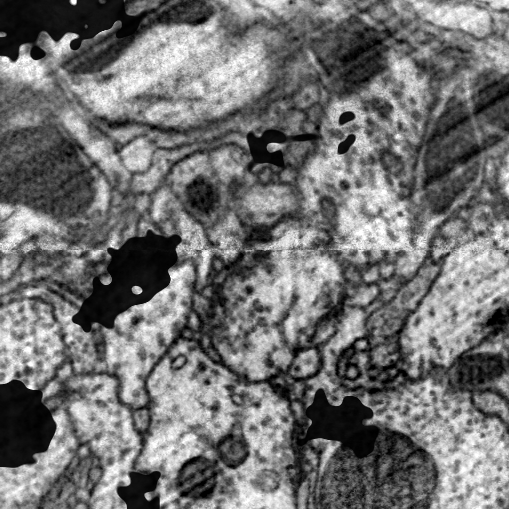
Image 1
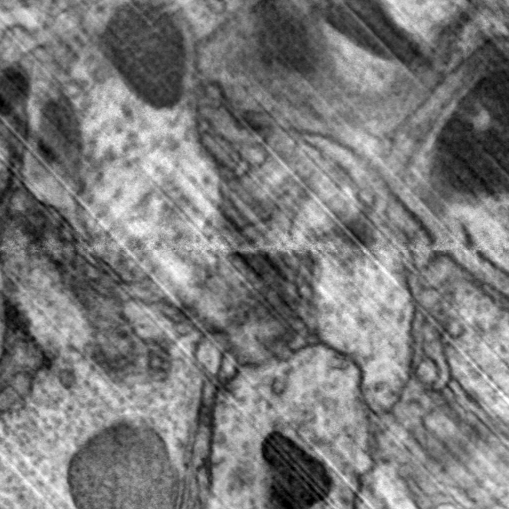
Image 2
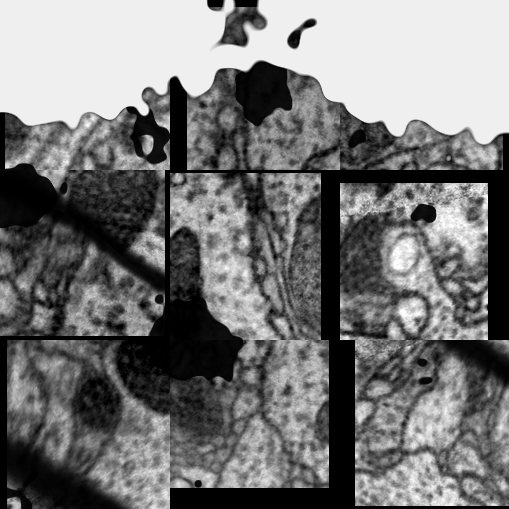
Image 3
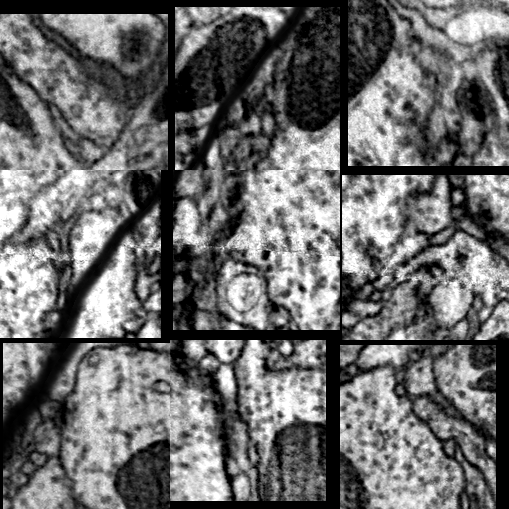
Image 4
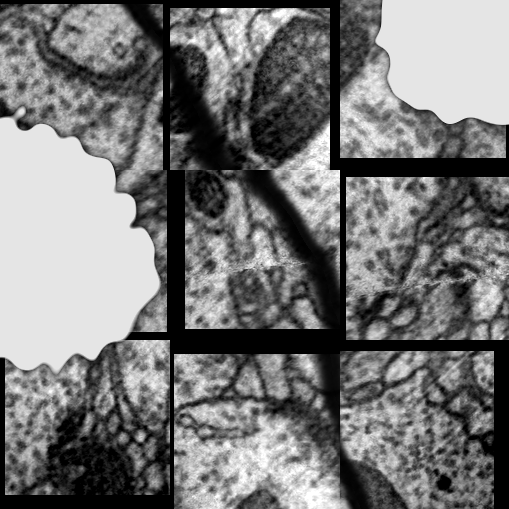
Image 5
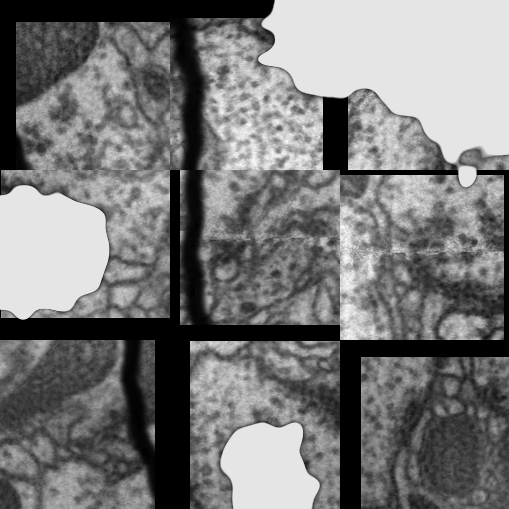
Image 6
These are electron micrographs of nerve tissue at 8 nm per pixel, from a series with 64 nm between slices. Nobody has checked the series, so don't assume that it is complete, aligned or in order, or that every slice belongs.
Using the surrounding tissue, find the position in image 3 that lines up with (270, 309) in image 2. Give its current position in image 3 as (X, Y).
(347, 285)

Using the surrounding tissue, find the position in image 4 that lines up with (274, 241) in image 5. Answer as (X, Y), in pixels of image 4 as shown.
(198, 220)

